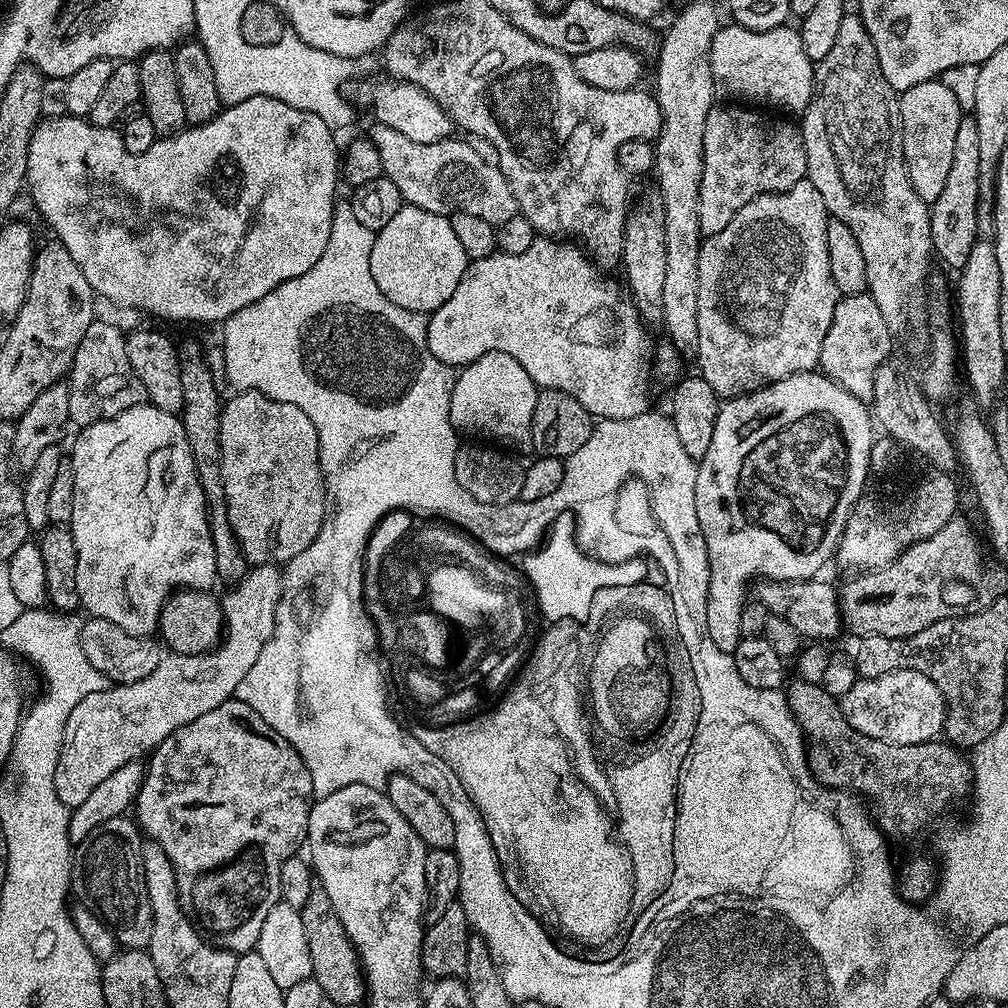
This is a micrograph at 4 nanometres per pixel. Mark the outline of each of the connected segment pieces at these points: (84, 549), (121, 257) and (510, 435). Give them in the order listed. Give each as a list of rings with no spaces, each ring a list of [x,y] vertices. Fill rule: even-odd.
[[[150,403],[139,404],[133,408],[127,408],[122,410],[116,416],[111,416],[105,420],[95,420],[93,424],[83,425],[79,429],[80,432],[76,436],[76,441],[72,444],[72,452],[70,448],[70,463],[72,466],[72,473],[74,474],[74,514],[72,515],[72,523],[70,525],[72,530],[72,537],[74,538],[74,546],[78,550],[78,570],[76,571],[76,585],[78,586],[78,594],[80,595],[80,602],[83,611],[88,616],[101,616],[106,618],[106,622],[114,622],[122,630],[126,630],[126,634],[131,636],[142,636],[145,638],[151,637],[153,633],[159,629],[160,626],[160,611],[162,606],[168,601],[168,597],[177,590],[183,590],[186,588],[195,588],[197,590],[208,590],[213,586],[212,583],[217,583],[218,577],[216,575],[216,559],[214,558],[214,542],[212,541],[212,535],[210,534],[210,526],[208,525],[208,501],[204,499],[204,491],[200,485],[200,479],[196,473],[196,467],[194,466],[194,454],[190,450],[190,442],[186,442],[186,430],[184,429],[184,421],[177,413],[167,412],[166,410],[158,410],[158,406],[154,406]]]
[[[255,96],[237,104],[229,104],[213,120],[205,124],[193,124],[175,133],[171,138],[157,138],[146,154],[130,154],[115,127],[99,128],[82,116],[44,118],[37,124],[30,138],[28,151],[28,178],[26,192],[32,195],[44,220],[56,230],[55,235],[70,250],[70,258],[78,262],[86,282],[101,301],[109,300],[120,308],[137,308],[164,320],[189,320],[192,324],[216,324],[219,320],[231,321],[246,306],[266,298],[282,282],[298,278],[322,258],[330,242],[330,230],[334,210],[338,203],[336,180],[342,176],[342,152],[336,148],[337,133],[318,114],[310,110],[298,110],[278,98]]]
[[[482,354],[482,358],[463,365],[456,376],[450,394],[450,422],[457,433],[464,435],[465,432],[472,436],[468,438],[491,442],[508,450],[527,449],[532,442],[537,391],[530,374],[526,374],[526,370],[522,370],[522,366],[515,358],[510,358],[510,354]]]

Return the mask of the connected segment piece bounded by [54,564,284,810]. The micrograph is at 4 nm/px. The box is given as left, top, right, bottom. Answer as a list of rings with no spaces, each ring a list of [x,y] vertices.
[[[258,564],[249,567],[243,578],[231,585],[227,589],[228,593],[220,600],[220,608],[224,611],[224,634],[211,652],[197,656],[165,655],[158,666],[146,674],[146,678],[138,678],[138,682],[129,684],[112,684],[106,690],[87,695],[78,703],[71,711],[70,718],[66,719],[60,761],[54,770],[54,794],[58,796],[58,802],[62,802],[69,810],[76,808],[114,770],[147,757],[166,737],[174,734],[174,730],[186,726],[186,722],[194,722],[194,718],[202,718],[202,714],[214,710],[214,706],[222,706],[222,702],[233,699],[238,682],[246,678],[250,666],[254,666],[258,654],[262,654],[262,646],[270,640],[270,634],[274,634],[276,611],[283,589],[284,577],[277,565]]]

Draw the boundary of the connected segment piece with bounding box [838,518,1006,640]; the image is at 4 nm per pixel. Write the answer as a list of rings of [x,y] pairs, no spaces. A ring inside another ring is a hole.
[[[954,518],[946,522],[946,526],[938,530],[938,534],[930,534],[930,538],[910,546],[897,560],[891,560],[886,567],[861,571],[853,575],[856,576],[853,580],[846,581],[844,589],[841,587],[838,592],[843,627],[857,636],[886,636],[901,640],[926,630],[926,626],[934,622],[980,612],[983,608],[989,608],[996,597],[1005,595],[1003,574],[988,573],[984,569],[976,532],[966,521],[960,519]]]

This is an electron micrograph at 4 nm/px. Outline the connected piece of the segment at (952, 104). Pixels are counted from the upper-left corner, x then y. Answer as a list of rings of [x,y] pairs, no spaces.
[[[940,79],[918,82],[910,90],[899,93],[900,129],[902,130],[902,154],[906,162],[906,174],[914,194],[931,206],[942,194],[946,177],[950,175],[950,165],[954,159],[954,141],[962,119],[962,109],[958,98]]]

